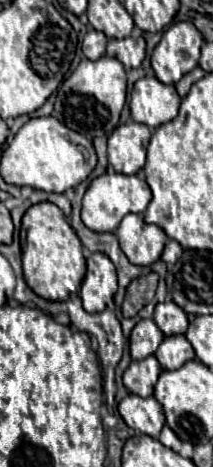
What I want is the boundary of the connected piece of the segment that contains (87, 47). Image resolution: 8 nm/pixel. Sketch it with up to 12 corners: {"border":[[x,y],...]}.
{"border":[[89,30],[81,50],[89,60],[105,54],[107,36]]}

